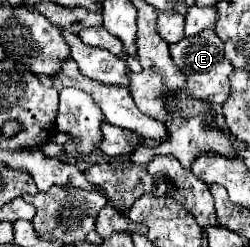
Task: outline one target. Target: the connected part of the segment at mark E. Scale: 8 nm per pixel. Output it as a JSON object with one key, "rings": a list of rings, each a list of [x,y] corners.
{"rings":[[[202,31],[194,37],[184,37],[178,43],[170,45],[170,57],[178,65],[180,73],[186,77],[184,95],[208,101],[210,105],[222,105],[230,95],[228,75],[232,73],[232,63],[224,57],[224,43],[218,39],[216,31]]]}

